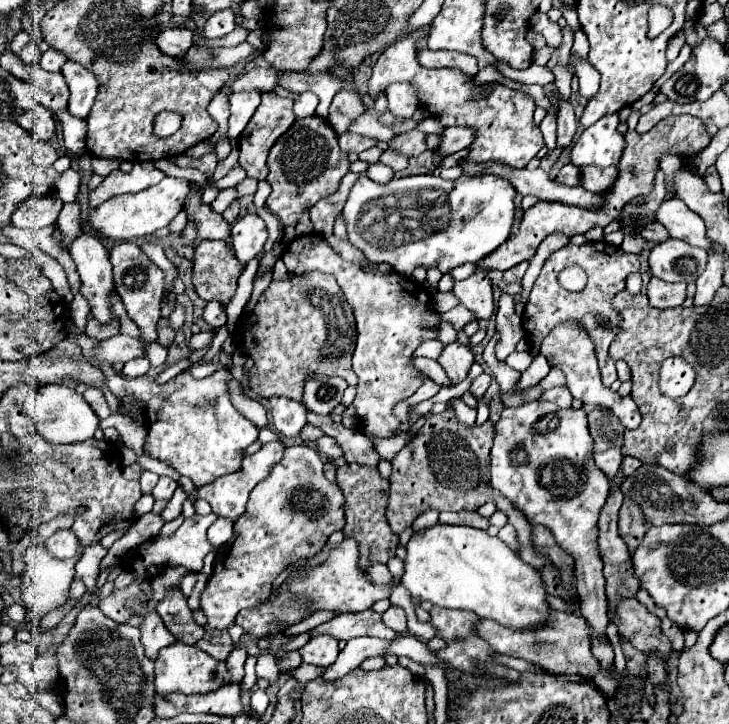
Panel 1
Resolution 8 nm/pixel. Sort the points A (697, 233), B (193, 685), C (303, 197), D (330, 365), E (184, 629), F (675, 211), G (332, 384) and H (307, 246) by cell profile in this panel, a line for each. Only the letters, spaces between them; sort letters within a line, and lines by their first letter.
A F
B
C
D
E
G
H

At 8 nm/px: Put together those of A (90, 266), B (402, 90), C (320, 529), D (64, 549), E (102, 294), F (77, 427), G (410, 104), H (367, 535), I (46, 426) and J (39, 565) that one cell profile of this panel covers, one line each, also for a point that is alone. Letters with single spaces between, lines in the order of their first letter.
A E
B G
C
D
F I
H
J

